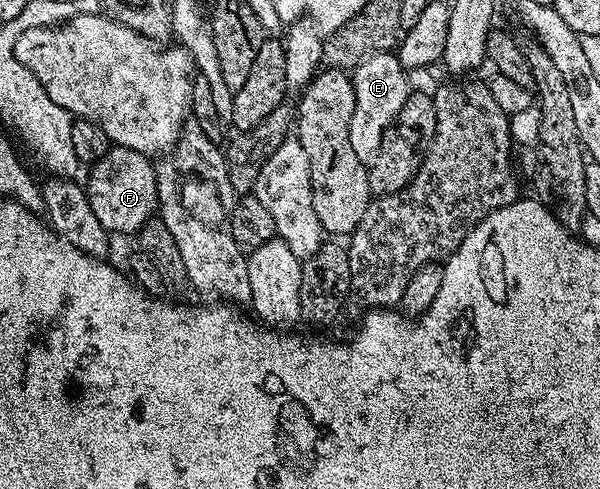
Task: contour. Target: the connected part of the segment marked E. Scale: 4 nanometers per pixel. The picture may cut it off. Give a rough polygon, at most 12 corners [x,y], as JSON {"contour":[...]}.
{"contour":[[393,53],[352,70],[352,149],[376,164],[404,104],[406,75]]}

